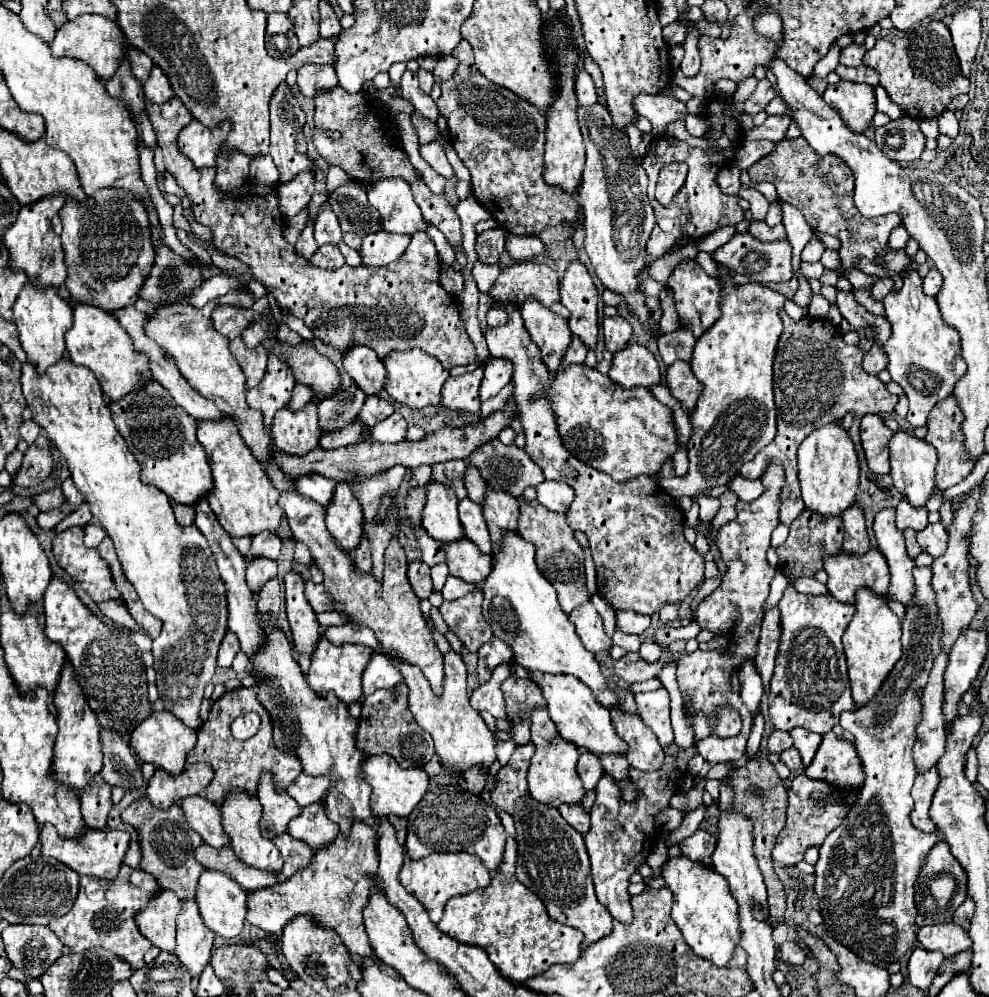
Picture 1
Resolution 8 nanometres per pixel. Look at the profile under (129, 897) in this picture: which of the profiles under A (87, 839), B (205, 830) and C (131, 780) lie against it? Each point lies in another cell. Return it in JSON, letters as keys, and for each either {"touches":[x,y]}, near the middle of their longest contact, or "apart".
{"A":{"touches":[103,878]},"B":"apart","C":"apart"}

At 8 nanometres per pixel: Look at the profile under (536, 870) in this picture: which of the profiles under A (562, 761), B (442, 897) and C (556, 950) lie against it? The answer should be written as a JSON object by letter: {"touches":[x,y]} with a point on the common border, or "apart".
{"A":{"touches":[541,802]},"B":"apart","C":{"touches":[547,910]}}

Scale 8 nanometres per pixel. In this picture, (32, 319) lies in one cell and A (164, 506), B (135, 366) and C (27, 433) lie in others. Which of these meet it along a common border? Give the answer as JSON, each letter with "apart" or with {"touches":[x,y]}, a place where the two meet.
{"A":{"touches":[46,367]},"B":{"touches":[68,329]},"C":"apart"}

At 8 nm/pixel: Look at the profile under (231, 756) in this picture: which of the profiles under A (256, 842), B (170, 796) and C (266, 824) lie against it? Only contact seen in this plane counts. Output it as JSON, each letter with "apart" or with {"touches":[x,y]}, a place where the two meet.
{"A":{"touches":[238,788]},"B":{"touches":[210,768]},"C":{"touches":[273,779]}}

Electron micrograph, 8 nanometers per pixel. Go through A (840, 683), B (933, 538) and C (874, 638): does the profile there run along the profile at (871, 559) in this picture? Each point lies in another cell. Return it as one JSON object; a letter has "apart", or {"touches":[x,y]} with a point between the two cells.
{"A":{"touches":[839,599]},"B":"apart","C":{"touches":[867,587]}}

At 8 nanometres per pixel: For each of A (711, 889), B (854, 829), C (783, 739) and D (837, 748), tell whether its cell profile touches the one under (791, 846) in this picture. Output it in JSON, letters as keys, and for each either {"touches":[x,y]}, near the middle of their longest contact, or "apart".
{"A":"apart","B":{"touches":[841,822]},"C":"apart","D":{"touches":[829,781]}}

